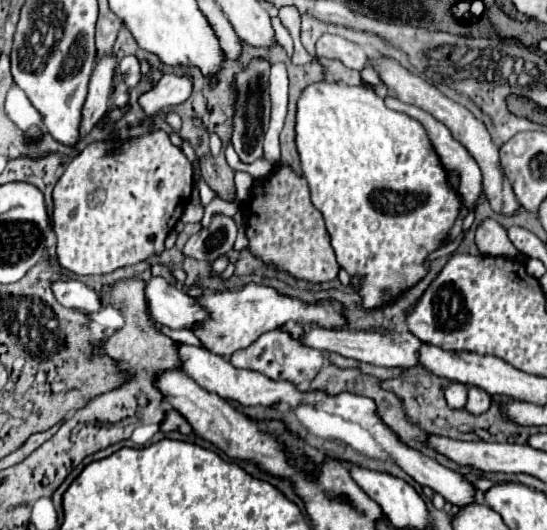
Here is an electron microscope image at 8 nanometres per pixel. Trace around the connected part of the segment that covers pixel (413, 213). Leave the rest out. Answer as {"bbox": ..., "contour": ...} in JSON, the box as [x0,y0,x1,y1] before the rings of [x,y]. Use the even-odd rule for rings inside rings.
{"bbox":[296,81,462,309],"contour":[[[320,81],[314,85],[308,85],[302,91],[302,97],[298,101],[298,113],[296,113],[296,145],[298,145],[298,153],[302,159],[302,175],[308,181],[310,187],[310,197],[314,207],[322,213],[324,221],[326,221],[326,229],[330,233],[332,239],[332,247],[336,253],[336,261],[342,269],[346,269],[352,277],[352,289],[362,297],[362,307],[364,309],[382,309],[386,305],[392,305],[394,301],[398,301],[408,289],[412,289],[414,285],[418,285],[426,273],[428,273],[428,255],[434,253],[436,249],[442,247],[442,243],[448,239],[448,233],[458,217],[458,211],[462,207],[462,199],[460,195],[450,187],[448,183],[448,171],[442,165],[438,153],[432,147],[432,141],[428,139],[426,129],[422,127],[422,123],[418,123],[416,119],[408,117],[406,113],[400,111],[392,111],[384,105],[384,99],[378,97],[374,91],[364,89],[364,87],[350,87],[350,85],[340,85],[340,83],[332,83],[332,81]]]}

